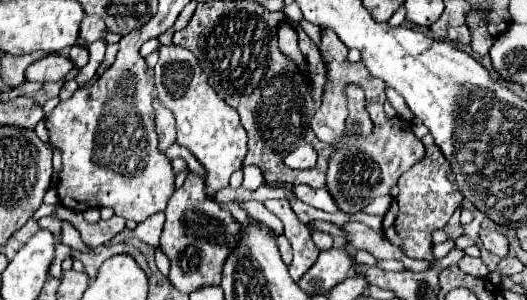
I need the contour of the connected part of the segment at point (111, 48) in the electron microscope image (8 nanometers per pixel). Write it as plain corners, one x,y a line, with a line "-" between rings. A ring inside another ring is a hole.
109,44
107,46
107,52
105,52
105,58
103,58
103,64
97,68
97,76
101,76
115,60
115,54
117,54
117,44

